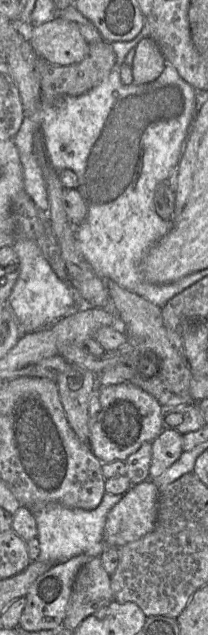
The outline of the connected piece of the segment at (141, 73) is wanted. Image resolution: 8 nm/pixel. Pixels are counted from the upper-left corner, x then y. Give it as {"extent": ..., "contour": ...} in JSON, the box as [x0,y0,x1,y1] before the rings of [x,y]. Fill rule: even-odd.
{"extent":[132,38,166,84],"contour":[[[151,38],[141,40],[135,47],[135,56],[132,64],[133,83],[146,84],[157,79],[166,66],[160,48]]]}

